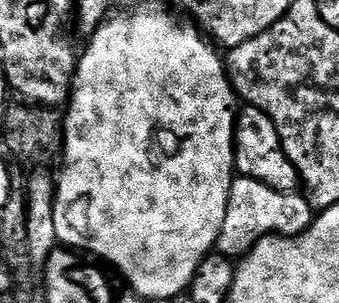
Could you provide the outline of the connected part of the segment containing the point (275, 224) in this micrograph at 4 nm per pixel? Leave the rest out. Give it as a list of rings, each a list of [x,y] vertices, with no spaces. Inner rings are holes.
[[[240,176],[232,183],[232,195],[228,198],[219,241],[226,242],[230,249],[242,254],[261,237],[302,234],[313,221],[314,211],[303,193],[271,190],[258,180]]]

